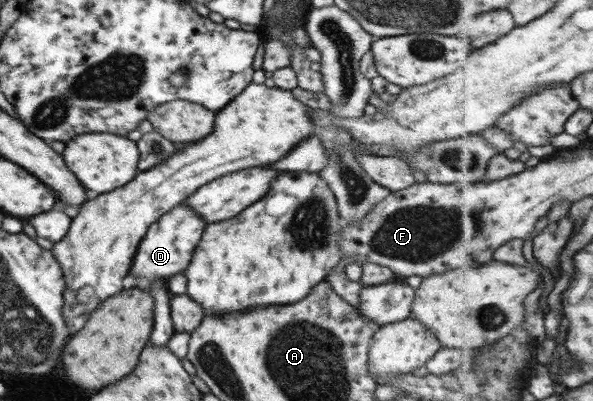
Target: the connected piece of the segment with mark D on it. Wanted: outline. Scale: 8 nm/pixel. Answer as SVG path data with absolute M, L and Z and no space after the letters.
M179 203L179 205L173 207L173 209L161 216L157 222L148 228L147 234L145 234L139 243L135 258L133 258L131 268L129 268L129 274L135 272L135 274L139 274L139 276L135 277L145 278L145 280L151 280L151 282L153 282L153 280L161 280L161 282L163 282L163 280L168 280L173 275L184 272L189 266L189 261L191 261L191 257L193 257L193 251L195 251L195 247L197 247L197 243L199 239L201 239L204 228L207 225L207 221L197 215L187 203Z

